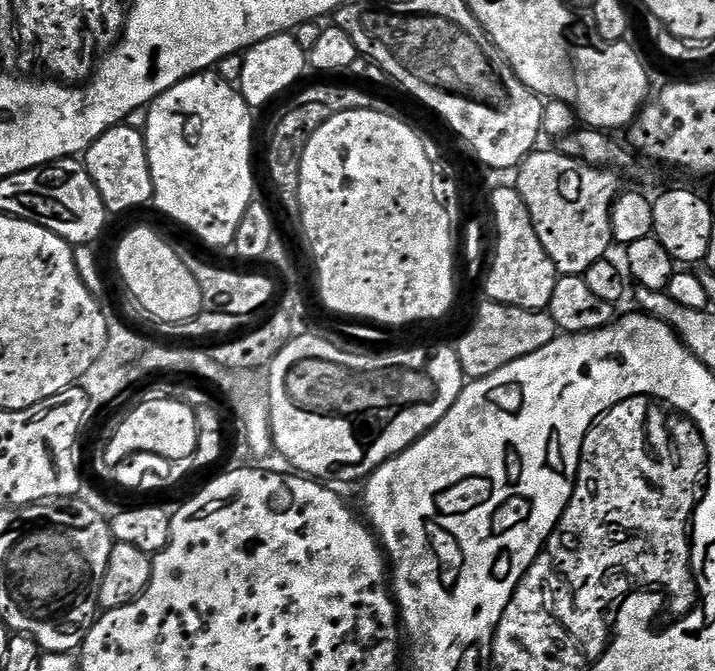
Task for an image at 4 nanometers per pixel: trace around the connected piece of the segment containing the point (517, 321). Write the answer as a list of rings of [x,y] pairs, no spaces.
[[[484,302],[477,310],[472,325],[465,330],[464,337],[455,341],[454,347],[465,377],[473,381],[494,374],[494,370],[502,370],[502,366],[510,366],[510,362],[518,362],[518,358],[526,358],[526,354],[542,350],[542,346],[550,346],[557,335],[554,318],[550,318],[546,310],[535,312],[522,310],[518,306]]]

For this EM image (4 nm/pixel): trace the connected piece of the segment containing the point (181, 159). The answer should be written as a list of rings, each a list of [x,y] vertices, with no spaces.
[[[215,71],[200,72],[197,76],[186,78],[170,90],[166,90],[157,100],[152,101],[147,107],[148,117],[144,127],[144,141],[146,142],[146,154],[150,162],[150,178],[154,182],[152,198],[154,208],[157,208],[164,216],[169,216],[176,224],[181,224],[184,228],[189,228],[198,239],[204,244],[209,244],[212,248],[231,249],[236,243],[236,235],[242,226],[242,218],[248,213],[248,208],[254,203],[252,191],[256,188],[256,180],[252,177],[252,116],[253,109],[249,108],[244,100],[244,95],[240,93],[239,87],[235,83],[228,83]]]

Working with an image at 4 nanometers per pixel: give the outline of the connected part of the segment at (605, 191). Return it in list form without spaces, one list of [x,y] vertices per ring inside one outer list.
[[[559,150],[532,152],[515,169],[514,187],[516,193],[526,202],[526,210],[530,210],[530,218],[534,222],[534,234],[538,234],[538,242],[542,242],[542,250],[550,254],[550,262],[554,262],[560,276],[583,276],[594,262],[605,259],[609,255],[608,247],[613,247],[611,230],[612,204],[622,192],[620,180],[615,171],[607,168],[595,168],[593,164],[583,164]]]

